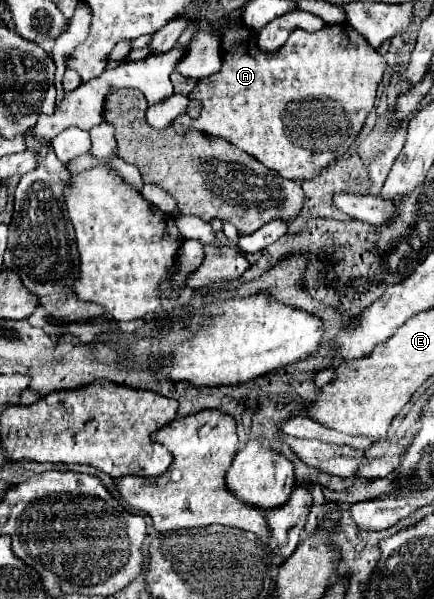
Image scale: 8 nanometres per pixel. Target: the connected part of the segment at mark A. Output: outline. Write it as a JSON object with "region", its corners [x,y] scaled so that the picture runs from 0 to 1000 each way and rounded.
{"region":[[[532,38],[509,58],[514,109],[482,129],[459,132],[435,165],[463,172],[459,195],[417,192],[399,215],[408,225],[431,219],[463,219],[505,229],[588,262],[601,275],[638,285],[657,299],[721,299],[776,262],[809,245],[850,185],[864,175],[864,152],[887,122],[887,98],[800,38],[753,42],[744,52],[707,55],[675,52],[652,78],[638,85],[601,85],[592,78],[592,55]]]}

